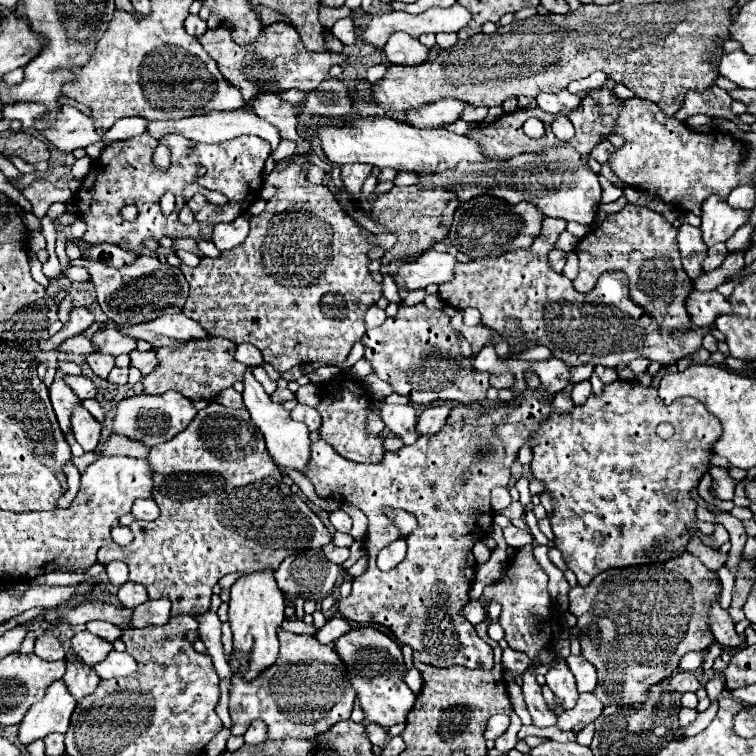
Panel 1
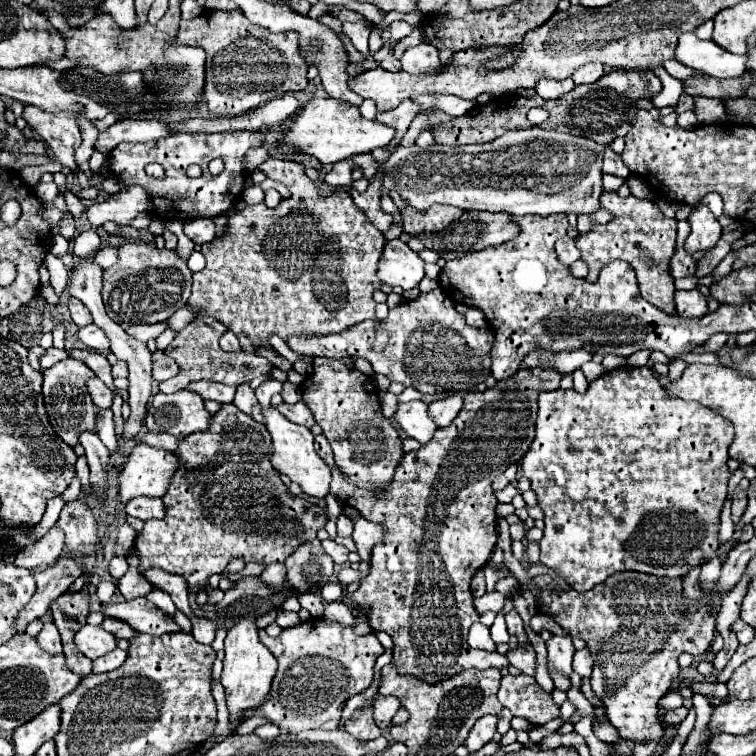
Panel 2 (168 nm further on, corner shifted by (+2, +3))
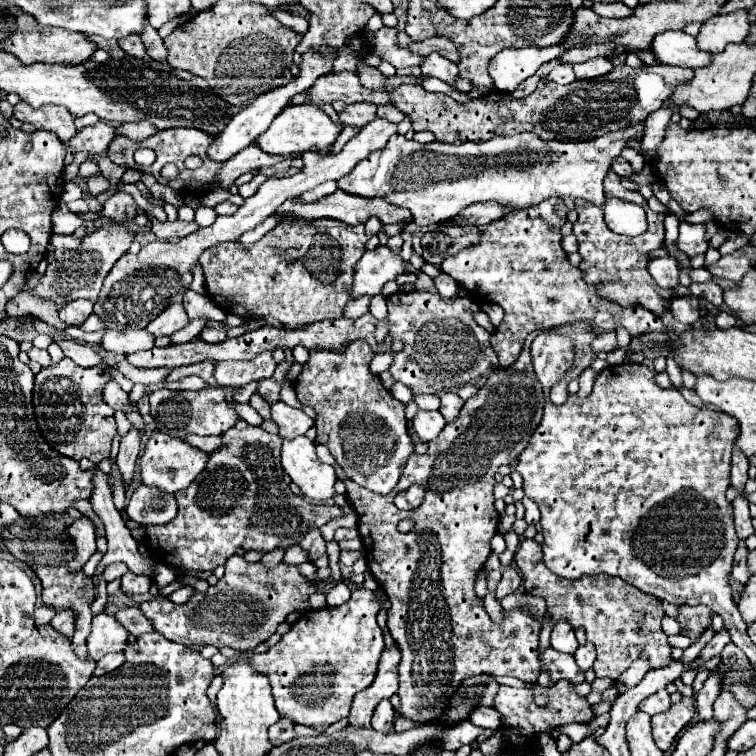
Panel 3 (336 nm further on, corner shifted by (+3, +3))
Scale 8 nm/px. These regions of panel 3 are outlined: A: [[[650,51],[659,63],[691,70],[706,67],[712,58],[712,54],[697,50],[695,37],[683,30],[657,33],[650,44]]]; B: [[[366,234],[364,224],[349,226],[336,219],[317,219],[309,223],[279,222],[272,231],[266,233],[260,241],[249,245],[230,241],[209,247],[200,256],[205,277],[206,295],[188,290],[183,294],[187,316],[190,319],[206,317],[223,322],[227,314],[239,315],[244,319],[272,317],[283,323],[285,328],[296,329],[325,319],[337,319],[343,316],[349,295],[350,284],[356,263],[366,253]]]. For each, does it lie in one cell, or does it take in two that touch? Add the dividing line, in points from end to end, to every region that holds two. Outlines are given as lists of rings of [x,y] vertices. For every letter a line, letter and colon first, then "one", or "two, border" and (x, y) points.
A: one
B: two, border (206, 293), (213, 302), (228, 313)

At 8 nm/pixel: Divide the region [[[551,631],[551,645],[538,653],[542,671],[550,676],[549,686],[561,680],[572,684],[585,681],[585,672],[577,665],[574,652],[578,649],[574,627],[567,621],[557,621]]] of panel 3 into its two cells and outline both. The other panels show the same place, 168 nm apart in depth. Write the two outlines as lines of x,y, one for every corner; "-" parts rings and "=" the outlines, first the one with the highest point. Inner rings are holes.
562,620
557,621
552,630
550,647
561,653
574,654
579,646
575,637
574,627
567,623
567,621
=
548,646
538,653
542,671
550,676
549,686
556,685
561,680
572,684
581,684
585,681
585,672
575,662
574,654
561,653

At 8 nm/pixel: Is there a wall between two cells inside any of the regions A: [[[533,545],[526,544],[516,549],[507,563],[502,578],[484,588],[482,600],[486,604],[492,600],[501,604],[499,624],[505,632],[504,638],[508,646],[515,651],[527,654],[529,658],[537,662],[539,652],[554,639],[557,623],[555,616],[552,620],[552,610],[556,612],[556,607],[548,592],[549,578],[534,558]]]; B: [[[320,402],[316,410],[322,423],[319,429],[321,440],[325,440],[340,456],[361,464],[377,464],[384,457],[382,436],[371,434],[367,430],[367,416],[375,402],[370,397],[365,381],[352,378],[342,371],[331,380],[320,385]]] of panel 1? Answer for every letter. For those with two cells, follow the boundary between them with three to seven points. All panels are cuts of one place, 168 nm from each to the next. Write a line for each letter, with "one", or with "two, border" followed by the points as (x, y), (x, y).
A: one
B: one

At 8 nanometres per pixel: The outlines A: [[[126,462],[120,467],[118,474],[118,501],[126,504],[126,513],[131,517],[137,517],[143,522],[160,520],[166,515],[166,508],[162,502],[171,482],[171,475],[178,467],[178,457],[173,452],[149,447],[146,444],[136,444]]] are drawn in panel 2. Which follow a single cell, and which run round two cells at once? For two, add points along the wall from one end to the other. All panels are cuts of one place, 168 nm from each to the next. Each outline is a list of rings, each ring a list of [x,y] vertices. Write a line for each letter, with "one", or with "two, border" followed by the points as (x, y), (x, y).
A: two, border (161, 498), (139, 495), (134, 496), (125, 503)

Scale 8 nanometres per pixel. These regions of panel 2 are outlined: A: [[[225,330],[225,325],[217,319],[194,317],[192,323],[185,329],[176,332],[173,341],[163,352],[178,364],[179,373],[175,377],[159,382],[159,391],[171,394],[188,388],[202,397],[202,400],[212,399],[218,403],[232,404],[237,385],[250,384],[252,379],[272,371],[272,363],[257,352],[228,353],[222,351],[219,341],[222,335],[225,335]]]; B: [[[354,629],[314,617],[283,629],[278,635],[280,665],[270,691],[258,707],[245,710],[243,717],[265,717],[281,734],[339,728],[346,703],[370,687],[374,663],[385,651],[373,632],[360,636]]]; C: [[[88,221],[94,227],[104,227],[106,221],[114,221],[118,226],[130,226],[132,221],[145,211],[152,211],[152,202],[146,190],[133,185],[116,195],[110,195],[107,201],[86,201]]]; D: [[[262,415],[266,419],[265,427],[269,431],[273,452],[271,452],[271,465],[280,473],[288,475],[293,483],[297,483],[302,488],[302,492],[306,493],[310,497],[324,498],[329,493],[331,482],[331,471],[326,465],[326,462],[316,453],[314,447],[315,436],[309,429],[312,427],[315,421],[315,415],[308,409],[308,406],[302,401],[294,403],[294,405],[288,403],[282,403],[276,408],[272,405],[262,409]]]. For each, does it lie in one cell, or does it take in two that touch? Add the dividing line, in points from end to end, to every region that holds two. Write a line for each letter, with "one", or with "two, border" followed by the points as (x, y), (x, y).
A: two, border (235, 386), (203, 379), (192, 381), (187, 387)
B: one
C: one
D: two, border (275, 408), (290, 420), (309, 427)

